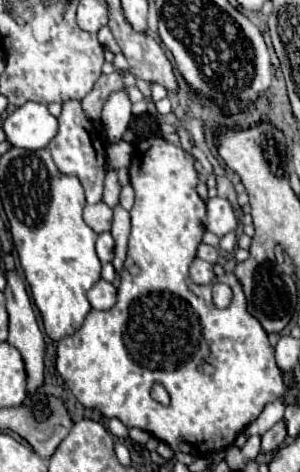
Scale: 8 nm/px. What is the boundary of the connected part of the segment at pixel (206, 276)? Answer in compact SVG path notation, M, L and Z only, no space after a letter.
M196 258L190 266L190 278L196 284L210 284L214 280L214 272L212 272L212 264L204 262L200 258Z

